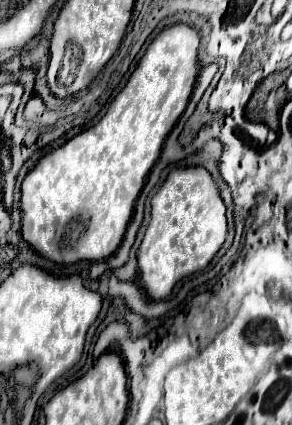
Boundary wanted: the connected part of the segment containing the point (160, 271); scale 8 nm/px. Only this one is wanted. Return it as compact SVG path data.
M201 166L175 168L151 200L151 220L137 250L139 282L151 300L163 300L191 272L203 270L227 236L225 204L211 174Z

